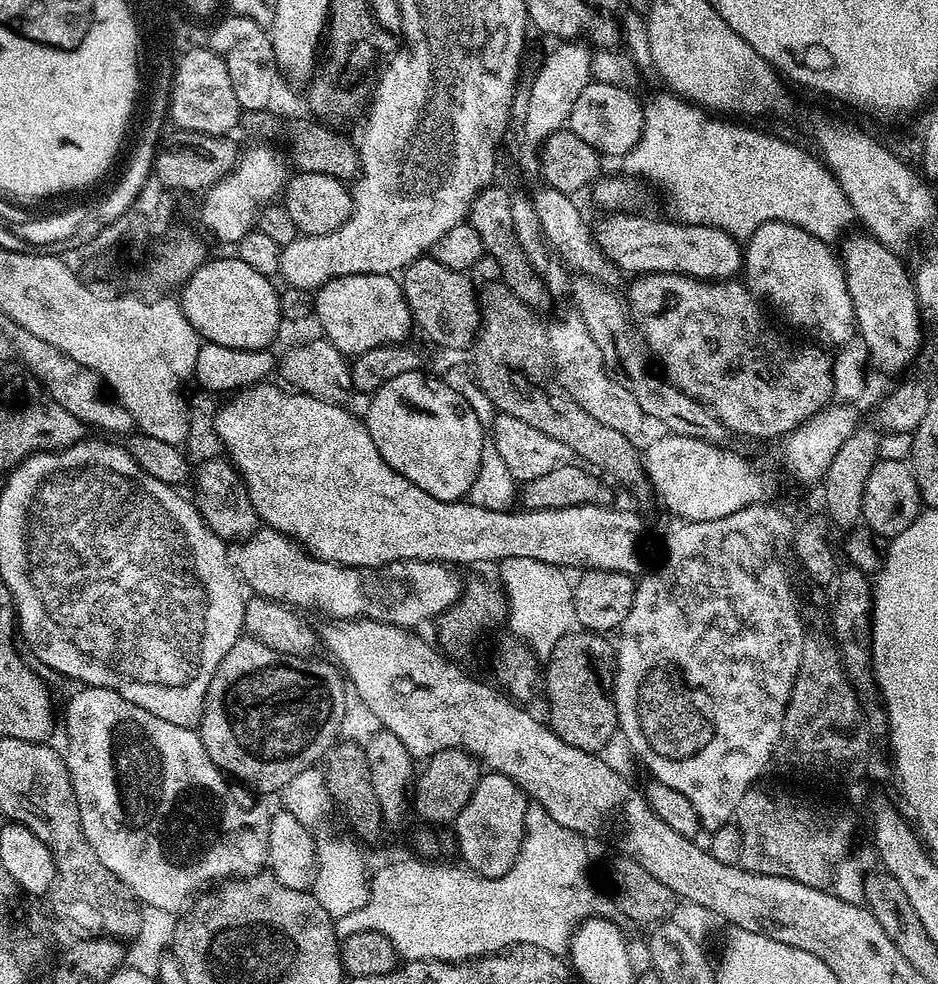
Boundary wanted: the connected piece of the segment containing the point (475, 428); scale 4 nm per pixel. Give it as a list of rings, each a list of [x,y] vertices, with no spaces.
[[[424,370],[398,374],[398,378],[390,378],[386,386],[382,386],[371,397],[368,404],[366,423],[370,430],[370,438],[374,438],[374,446],[378,446],[378,454],[386,458],[386,462],[402,478],[414,482],[418,490],[426,490],[426,494],[434,494],[439,500],[464,500],[474,485],[482,462],[482,452],[486,445],[486,428],[461,395],[450,390],[439,375],[427,376]]]

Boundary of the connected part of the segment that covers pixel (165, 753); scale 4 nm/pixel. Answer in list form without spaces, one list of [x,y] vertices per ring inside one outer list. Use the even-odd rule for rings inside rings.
[[[84,686],[79,690],[81,692],[74,693],[68,700],[68,709],[64,712],[64,732],[68,735],[66,763],[78,802],[82,830],[90,846],[94,846],[94,854],[98,854],[98,862],[102,862],[102,866],[106,866],[110,874],[117,876],[136,895],[141,905],[148,907],[149,904],[153,910],[176,912],[183,909],[189,903],[190,898],[195,897],[201,890],[207,889],[213,882],[227,881],[229,879],[228,860],[232,860],[232,868],[236,868],[236,856],[240,856],[240,860],[244,860],[244,868],[248,868],[248,860],[252,860],[252,852],[262,852],[268,855],[268,839],[265,838],[264,832],[256,832],[256,828],[264,828],[264,817],[268,812],[263,807],[243,808],[242,805],[232,801],[232,792],[227,784],[229,781],[225,773],[215,768],[210,762],[200,741],[199,731],[174,726],[174,722],[166,722],[163,718],[150,714],[150,710],[142,710],[142,706],[134,706],[134,702],[126,702],[122,694],[109,688]]]

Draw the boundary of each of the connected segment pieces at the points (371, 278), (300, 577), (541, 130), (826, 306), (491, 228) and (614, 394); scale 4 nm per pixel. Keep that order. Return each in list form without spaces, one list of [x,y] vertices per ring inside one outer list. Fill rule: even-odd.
[[[354,274],[334,278],[315,289],[314,295],[314,315],[324,335],[345,357],[355,358],[383,344],[403,345],[408,331],[413,331],[412,311],[408,308],[401,281],[395,275]]]
[[[267,526],[235,548],[230,560],[236,575],[249,589],[253,588],[255,595],[300,610],[309,604],[340,620],[363,618],[412,630],[431,616],[439,617],[456,602],[460,592],[452,577],[453,569],[435,560],[403,560],[384,568],[343,568],[309,556],[295,540]]]
[[[562,42],[559,43],[543,62],[536,78],[532,82],[532,86],[526,98],[526,106],[524,108],[524,118],[522,120],[522,148],[520,150],[520,158],[518,160],[521,170],[530,175],[537,177],[540,173],[540,157],[539,150],[543,147],[544,141],[552,133],[561,131],[568,123],[570,112],[577,102],[579,94],[591,83],[591,51],[587,51],[580,42]]]
[[[787,220],[766,222],[758,226],[746,240],[746,247],[742,252],[742,276],[745,276],[743,279],[749,292],[761,297],[769,296],[773,306],[781,308],[788,316],[801,316],[812,324],[822,323],[827,316],[851,317],[854,309],[848,284],[844,280],[844,265],[838,259],[837,253],[835,256],[831,250],[833,249],[827,243],[800,229],[797,224]]]
[[[489,186],[483,188],[476,195],[472,203],[470,213],[470,223],[474,230],[478,230],[480,241],[485,253],[494,263],[500,267],[499,279],[511,292],[518,297],[525,306],[533,310],[541,310],[548,304],[548,288],[544,285],[544,280],[539,276],[538,268],[528,260],[519,244],[518,235],[515,233],[514,220],[511,218],[511,206],[513,193],[508,193],[504,188]]]
[[[573,318],[551,325],[548,328],[548,341],[552,351],[552,364],[556,367],[556,378],[570,394],[570,398],[574,398],[574,402],[578,402],[578,406],[582,406],[586,414],[598,418],[598,422],[603,422],[605,426],[633,438],[639,437],[639,432],[646,424],[646,417],[639,409],[634,395],[624,390],[608,371],[597,343],[587,332],[582,320]]]

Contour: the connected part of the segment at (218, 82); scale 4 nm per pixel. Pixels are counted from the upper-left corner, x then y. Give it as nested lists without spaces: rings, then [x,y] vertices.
[[[189,47],[189,52],[174,64],[171,85],[171,100],[168,104],[168,116],[171,123],[181,132],[201,132],[211,136],[228,136],[231,128],[239,125],[242,109],[238,97],[234,95],[234,86],[230,82],[230,73],[226,70],[226,62],[211,47]]]

